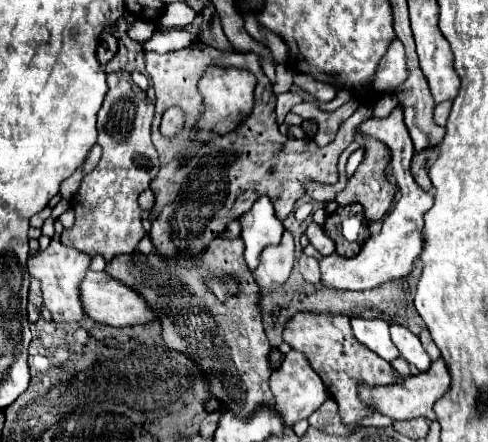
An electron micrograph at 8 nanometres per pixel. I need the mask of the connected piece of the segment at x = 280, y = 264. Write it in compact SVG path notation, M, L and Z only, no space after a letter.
M288 231L278 245L270 245L260 253L260 265L252 271L254 281L268 289L274 283L282 285L294 267L294 238Z

